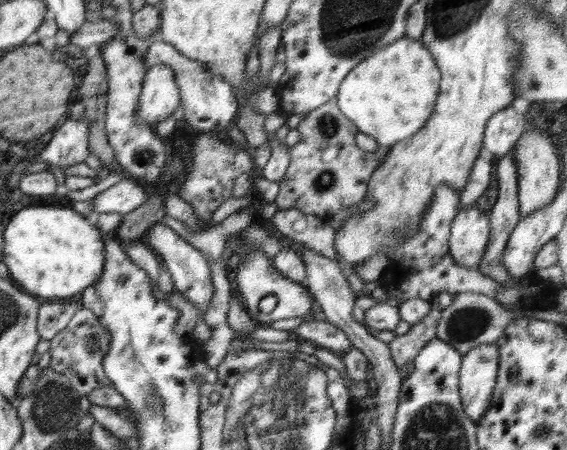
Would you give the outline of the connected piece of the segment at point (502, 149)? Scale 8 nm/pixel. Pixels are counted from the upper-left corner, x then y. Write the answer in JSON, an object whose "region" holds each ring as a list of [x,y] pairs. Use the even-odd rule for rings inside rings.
{"region":[[[508,105],[496,111],[486,122],[483,134],[483,152],[495,161],[509,153],[520,135],[528,129],[524,114]]]}

